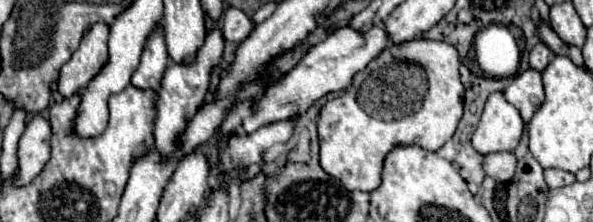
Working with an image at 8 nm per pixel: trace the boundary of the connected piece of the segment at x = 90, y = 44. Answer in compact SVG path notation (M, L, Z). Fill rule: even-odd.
M93 24L83 34L79 48L61 66L57 90L63 98L71 98L81 88L85 88L87 82L107 62L107 38L109 38L109 26L107 24Z

